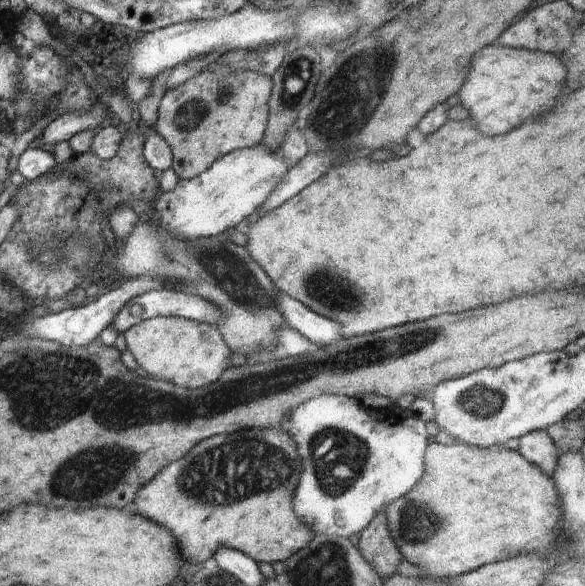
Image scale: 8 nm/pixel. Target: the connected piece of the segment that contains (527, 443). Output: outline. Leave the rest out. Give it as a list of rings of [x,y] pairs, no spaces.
[[[545,429],[529,432],[519,439],[518,452],[531,462],[537,464],[549,477],[553,476],[560,450]]]

